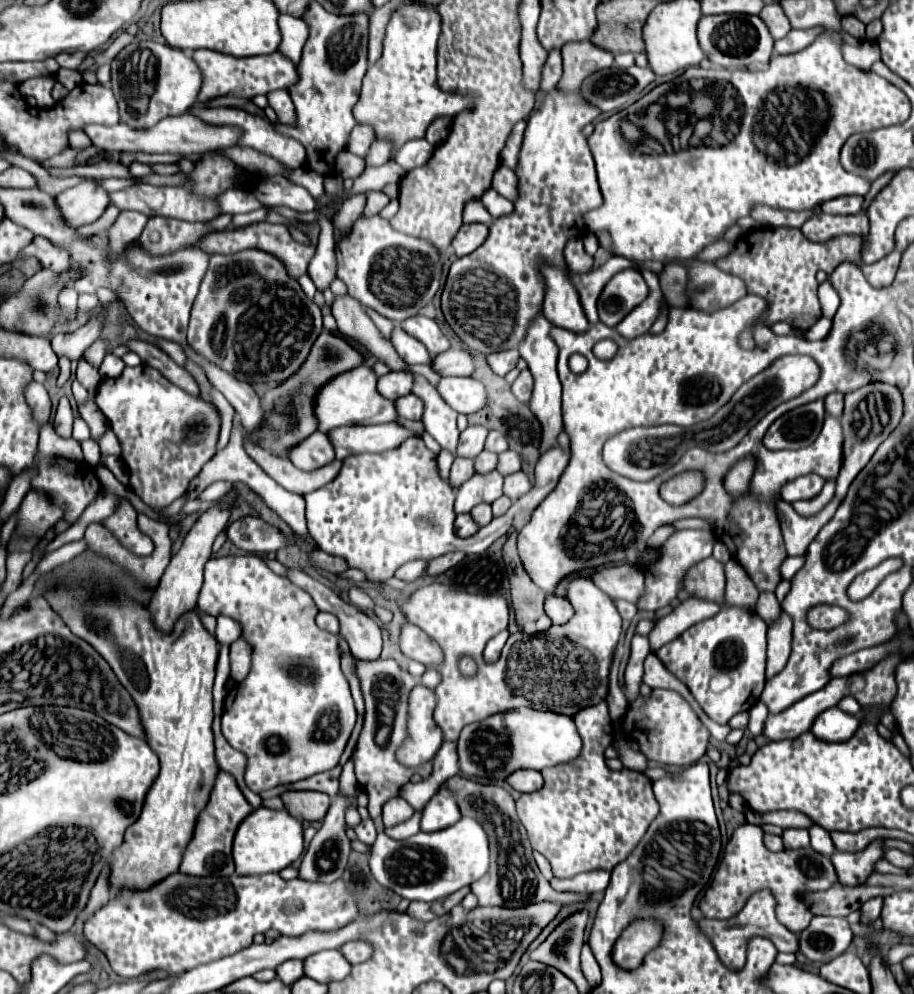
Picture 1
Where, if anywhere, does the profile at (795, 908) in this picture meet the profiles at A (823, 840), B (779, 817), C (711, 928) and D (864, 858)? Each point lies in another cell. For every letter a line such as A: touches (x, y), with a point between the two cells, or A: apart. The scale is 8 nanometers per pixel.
A: touches (819, 852)
B: touches (752, 823)
C: touches (743, 908)
D: touches (834, 868)

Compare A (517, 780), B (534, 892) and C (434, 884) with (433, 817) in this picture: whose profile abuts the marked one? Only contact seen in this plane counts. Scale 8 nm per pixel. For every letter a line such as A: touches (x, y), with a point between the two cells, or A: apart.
A: apart
B: touches (457, 805)
C: touches (441, 829)

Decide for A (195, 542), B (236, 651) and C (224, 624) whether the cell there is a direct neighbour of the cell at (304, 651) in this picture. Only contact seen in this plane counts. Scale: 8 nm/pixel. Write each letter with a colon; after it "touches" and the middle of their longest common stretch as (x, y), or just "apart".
A: touches (202, 579)
B: touches (250, 659)
C: touches (234, 620)

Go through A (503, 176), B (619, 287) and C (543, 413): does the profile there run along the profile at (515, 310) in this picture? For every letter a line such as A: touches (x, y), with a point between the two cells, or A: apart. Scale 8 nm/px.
A: touches (517, 184)
B: touches (605, 286)
C: touches (526, 330)

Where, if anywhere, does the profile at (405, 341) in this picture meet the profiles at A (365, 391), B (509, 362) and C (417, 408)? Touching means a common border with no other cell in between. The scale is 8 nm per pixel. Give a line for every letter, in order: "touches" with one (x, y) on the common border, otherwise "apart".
A: apart
B: apart
C: apart

